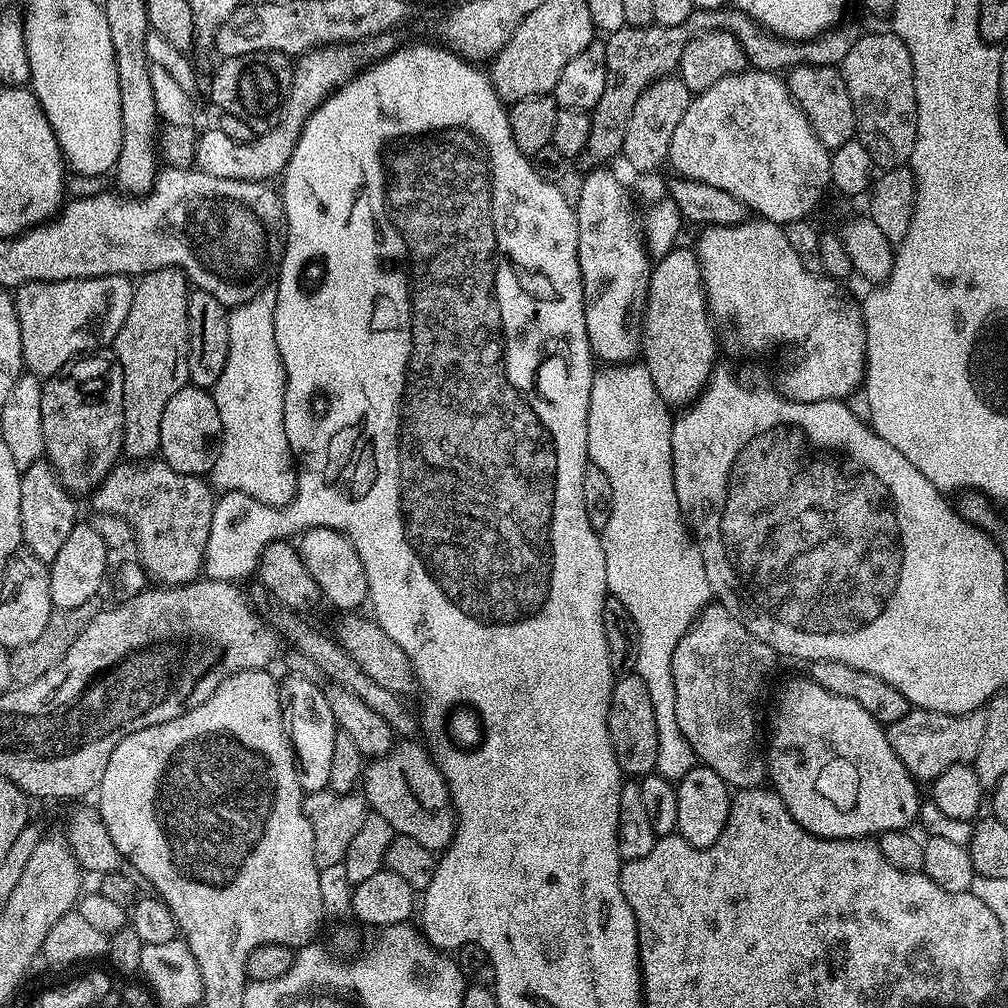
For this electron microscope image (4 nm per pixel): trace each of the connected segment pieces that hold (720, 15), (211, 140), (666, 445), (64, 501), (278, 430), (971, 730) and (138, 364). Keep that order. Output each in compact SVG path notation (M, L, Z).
M725 6L715 12L697 11L682 26L662 26L653 22L647 28L625 26L617 32L609 32L603 41L608 63L606 90L602 90L602 98L598 98L596 105L590 109L590 138L586 138L586 146L578 157L578 163L584 170L605 167L612 162L608 160L623 153L626 122L630 122L630 110L634 110L634 102L638 102L642 90L649 88L660 77L675 73L680 66L682 50L686 50L689 40L710 28L721 28L724 32L734 34L755 71L777 74L787 73L798 66L837 67L844 61L846 54L850 54L850 46L854 46L854 42L858 42L862 35L862 28L858 25L841 22L827 32L821 32L813 40L784 40L735 6Z
M396 32L378 33L359 43L327 43L312 48L295 61L292 70L292 88L284 100L284 109L280 111L280 120L269 132L259 133L244 143L234 141L217 126L209 132L200 132L194 153L195 167L214 178L234 178L235 180L259 180L272 182L283 173L284 167L294 154L294 146L302 134L308 115L315 110L328 95L341 88L365 66L383 60L398 47Z
M629 362L626 364L609 364L601 367L593 375L592 389L590 390L590 406L588 407L588 425L586 426L586 438L588 439L588 458L591 463L598 466L598 470L603 470L606 478L610 478L610 487L614 489L614 510L610 510L610 522L602 530L600 545L606 554L606 582L611 596L618 598L626 610L630 610L630 618L634 618L636 623L636 663L634 665L635 675L646 682L646 690L650 690L650 702L654 706L654 722L658 726L658 762L656 772L666 777L667 780L679 782L683 776L697 763L697 758L692 752L692 747L686 742L682 730L678 730L678 714L674 714L674 674L672 673L672 663L674 662L674 650L678 642L688 633L692 623L699 616L702 609L713 603L714 597L710 578L706 578L706 566L702 562L700 547L692 539L692 533L687 524L684 523L684 515L678 506L678 494L674 490L674 466L672 465L672 421L673 413L669 405L654 390L654 378L650 378L650 370L646 370L643 362Z
M41 458L38 462L31 464L29 468L23 469L20 481L22 482L20 525L22 526L23 547L32 552L34 558L49 565L52 559L60 553L70 530L74 530L74 526L78 522L77 501L72 493L62 486L62 482L56 476L55 468L48 463L47 459Z
M269 286L228 313L230 342L222 378L210 389L222 418L216 464L210 473L213 489L238 492L272 508L296 497L296 462L286 438L284 387L286 376L274 338L276 290Z
M924 708L910 710L906 718L898 718L898 722L887 725L888 741L894 746L894 754L902 758L904 771L916 777L920 782L931 782L942 774L942 770L950 770L955 764L972 764L978 754L978 746L982 746L982 734L986 734L986 711L965 712L962 716L951 716L941 712L928 712Z
M159 268L153 272L146 272L135 281L130 302L130 314L126 314L126 322L122 322L122 330L118 330L114 341L114 351L117 362L122 366L122 382L124 383L124 446L122 449L125 457L136 462L144 462L155 457L160 450L162 438L162 413L166 410L166 402L178 394L178 390L189 387L188 378L188 294L190 285L187 276L178 268Z

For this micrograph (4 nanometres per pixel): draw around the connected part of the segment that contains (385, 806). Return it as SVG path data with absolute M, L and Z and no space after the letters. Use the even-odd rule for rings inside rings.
M408 738L393 743L385 756L375 757L365 767L362 795L369 809L386 818L396 834L414 838L426 850L440 854L456 833L456 813L452 811L448 784L435 759L423 743L412 743L416 742Z

